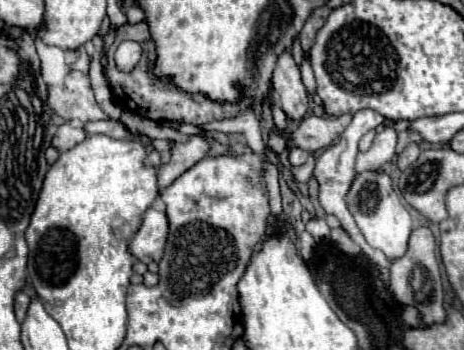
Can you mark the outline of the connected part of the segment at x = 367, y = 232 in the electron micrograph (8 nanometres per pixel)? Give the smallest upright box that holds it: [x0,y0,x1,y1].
[345,170,413,260]

